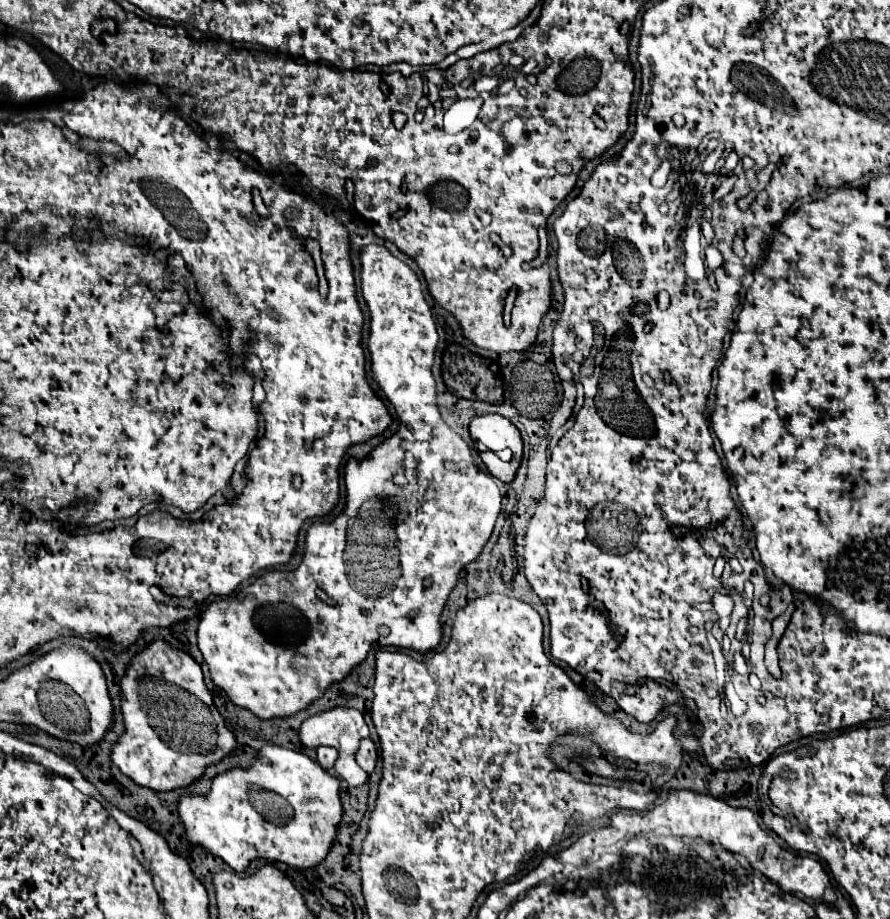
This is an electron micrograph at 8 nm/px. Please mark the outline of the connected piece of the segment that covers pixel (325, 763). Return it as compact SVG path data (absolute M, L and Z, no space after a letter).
M319 746L319 748L317 748L317 762L319 762L325 770L331 770L337 758L339 758L339 754L337 754L337 750L335 750L333 746Z

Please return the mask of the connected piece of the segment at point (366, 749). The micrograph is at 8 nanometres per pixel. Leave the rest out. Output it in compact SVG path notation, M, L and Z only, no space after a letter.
M365 738L365 744L361 744L361 748L355 752L355 760L359 762L359 766L371 774L375 768L375 760L377 760L377 750L375 744L371 742L371 738Z

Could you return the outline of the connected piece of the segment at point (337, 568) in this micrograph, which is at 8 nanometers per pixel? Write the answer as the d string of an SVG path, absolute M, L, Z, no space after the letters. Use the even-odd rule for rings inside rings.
M369 244L363 247L360 260L361 292L371 314L367 342L371 372L373 380L397 410L399 430L383 444L375 446L367 458L349 458L345 466L345 510L335 520L311 524L305 536L303 560L295 570L265 572L255 584L241 590L241 600L229 596L211 602L197 628L197 644L213 682L229 694L233 704L251 710L259 718L291 716L303 710L317 700L325 688L343 680L349 670L367 656L373 642L401 648L435 648L441 640L439 616L457 582L457 574L479 556L501 512L501 492L495 478L479 472L467 442L459 438L451 426L445 426L439 414L437 382L431 372L437 328L429 304L425 302L419 276L385 246ZM287 604L299 608L305 622L291 618L291 614L283 610ZM307 620L309 636L303 644L295 646L295 642L307 634Z

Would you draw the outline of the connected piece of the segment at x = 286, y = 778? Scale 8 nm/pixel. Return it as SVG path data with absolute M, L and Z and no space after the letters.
M263 742L259 754L253 758L251 766L249 768L231 768L227 772L221 772L213 778L211 782L211 790L209 794L183 794L179 796L177 800L177 812L179 812L179 818L181 818L181 824L185 828L185 836L191 844L195 846L201 846L205 850L209 850L211 854L219 856L221 860L225 860L235 872L243 872L251 860L255 858L261 858L261 860L271 860L271 862L285 862L287 866L293 866L293 868L311 868L311 866L317 866L329 852L331 848L331 842L335 838L335 830L337 830L337 824L341 820L341 800L339 800L339 780L329 776L317 762L313 762L309 756L305 756L303 752L295 752L295 750L289 750L289 748L281 748L277 746L275 742Z

